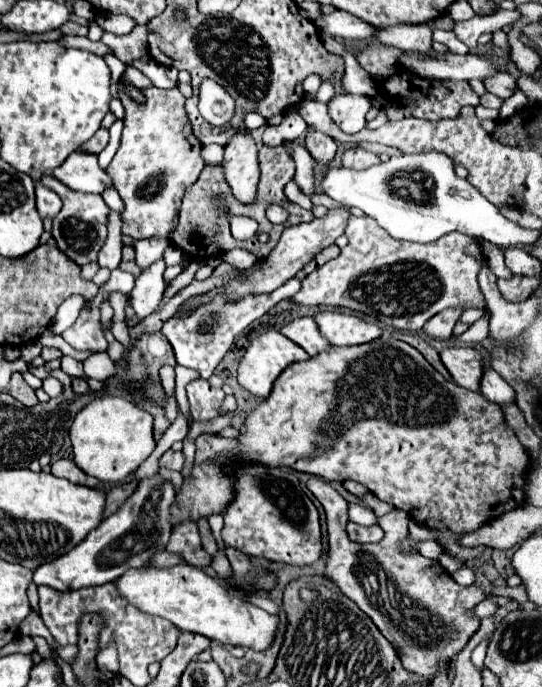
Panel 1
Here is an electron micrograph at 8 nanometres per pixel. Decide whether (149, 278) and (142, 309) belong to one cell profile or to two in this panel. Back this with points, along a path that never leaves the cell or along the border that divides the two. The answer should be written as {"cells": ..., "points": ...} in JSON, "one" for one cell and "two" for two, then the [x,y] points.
{"cells":"one","points":[[151,294]]}

